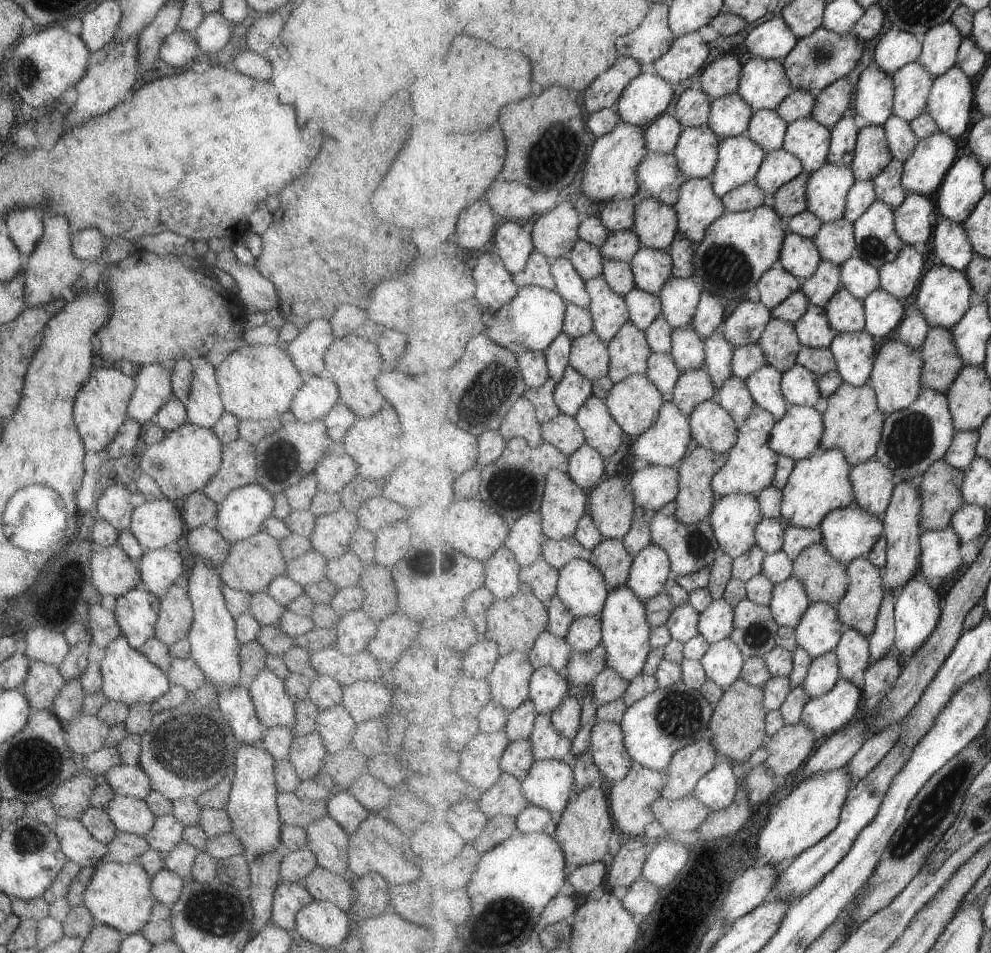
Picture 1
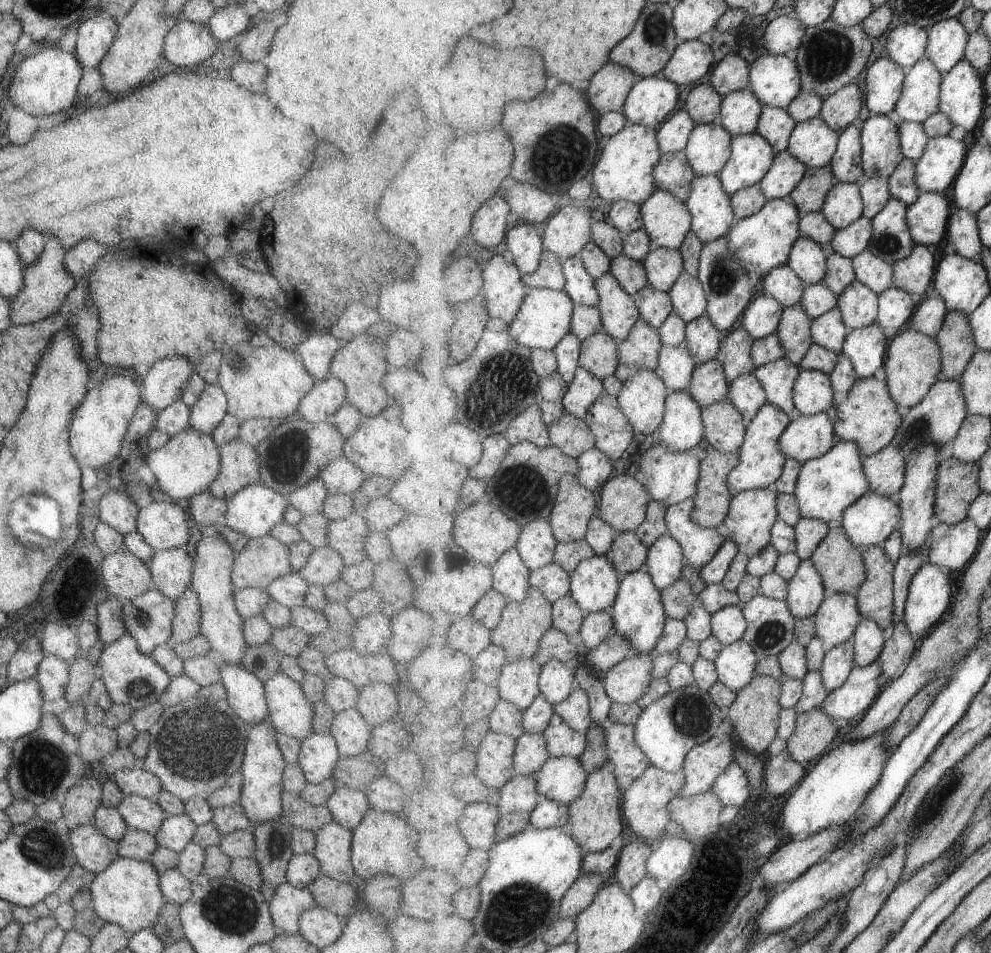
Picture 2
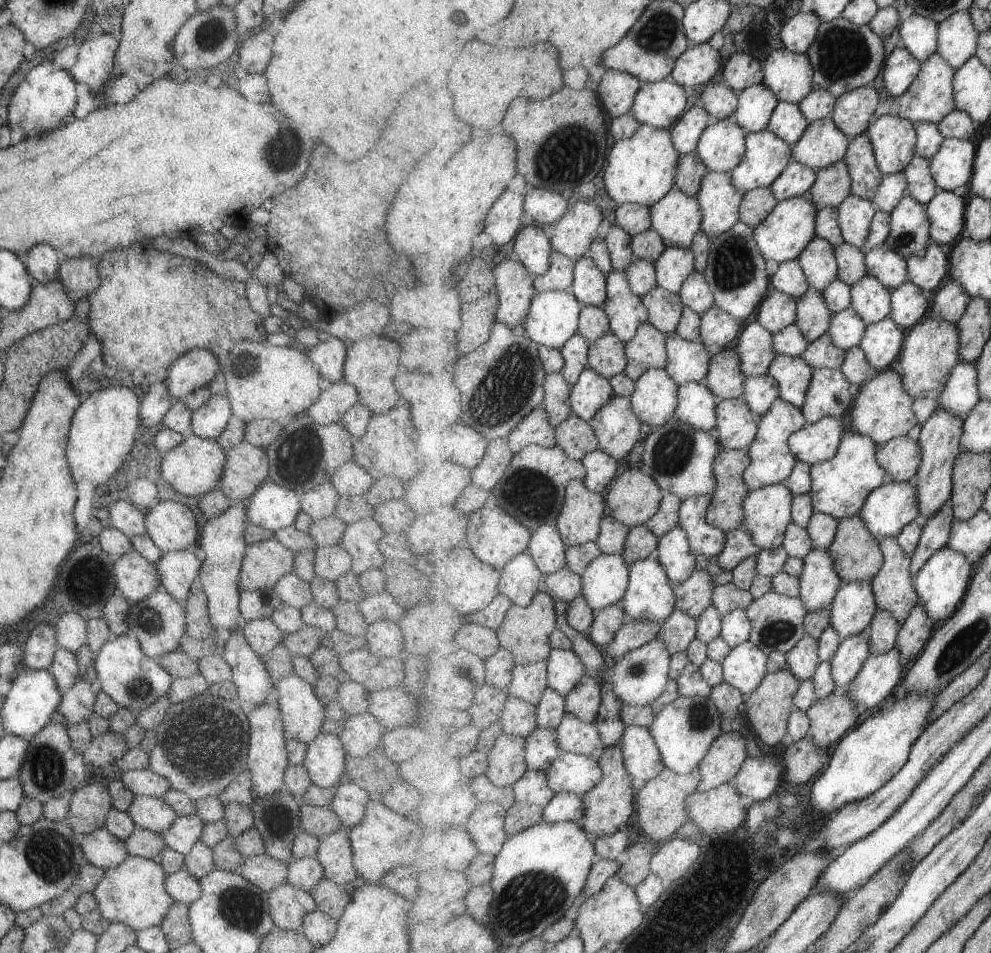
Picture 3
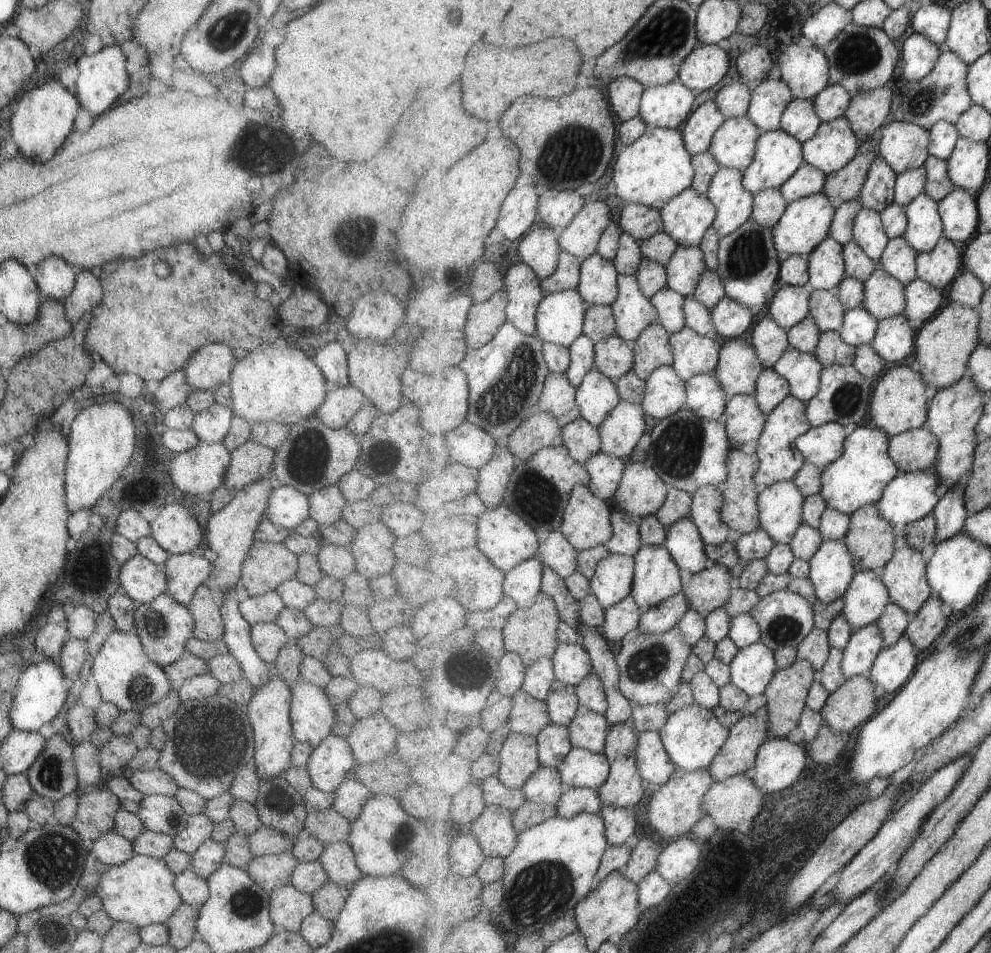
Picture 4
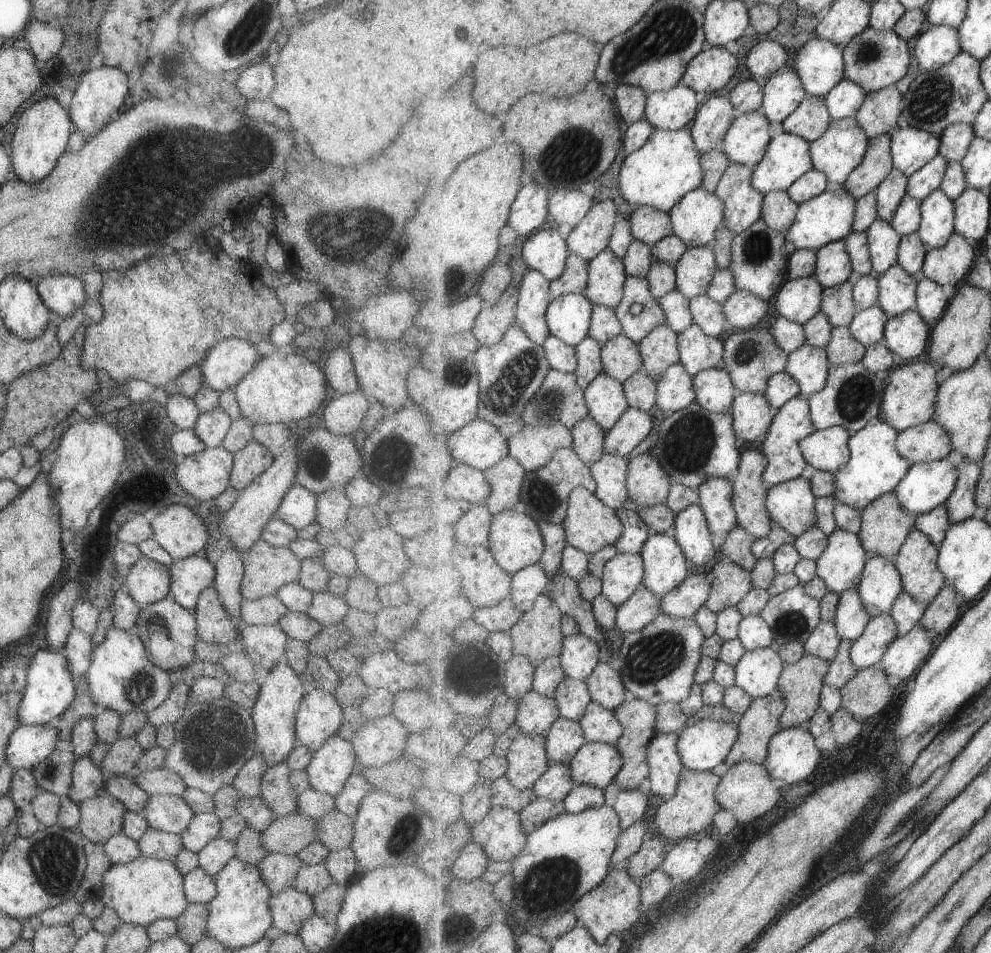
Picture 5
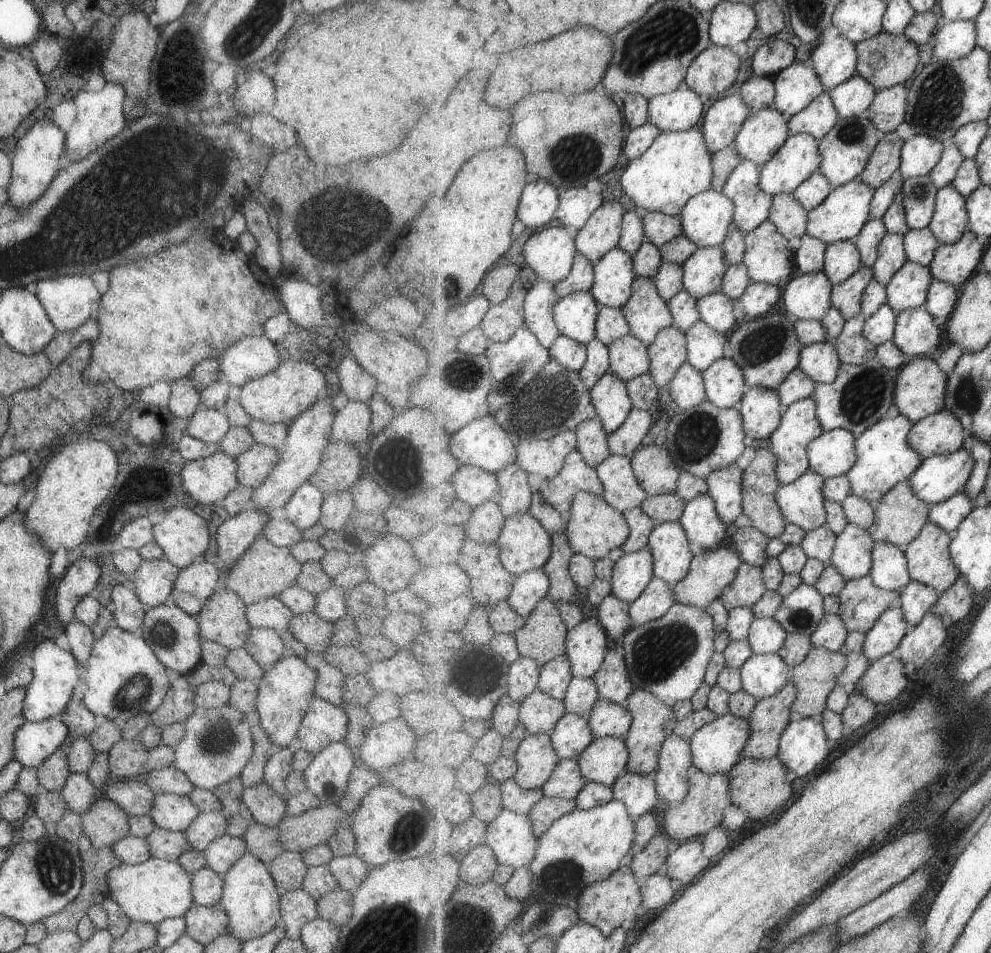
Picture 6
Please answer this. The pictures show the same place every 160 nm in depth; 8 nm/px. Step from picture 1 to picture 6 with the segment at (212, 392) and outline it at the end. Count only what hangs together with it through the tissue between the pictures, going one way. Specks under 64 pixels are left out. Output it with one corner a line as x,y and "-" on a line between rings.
199,407
187,419
185,434
206,443
216,443
229,427
227,417
220,409

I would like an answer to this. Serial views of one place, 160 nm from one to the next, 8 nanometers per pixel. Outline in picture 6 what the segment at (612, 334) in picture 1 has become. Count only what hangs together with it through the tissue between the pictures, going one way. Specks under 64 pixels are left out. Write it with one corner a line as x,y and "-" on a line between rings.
637,277
634,282
634,293
622,309
630,324
631,334
640,338
648,347
656,341
662,330
669,329
675,324
669,302
659,294
655,278

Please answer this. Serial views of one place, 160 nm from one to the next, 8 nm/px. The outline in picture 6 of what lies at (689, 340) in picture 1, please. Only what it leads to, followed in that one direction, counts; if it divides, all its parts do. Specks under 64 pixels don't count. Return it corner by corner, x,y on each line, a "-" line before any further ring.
751,283
745,294
739,299
743,312
751,318
769,314
775,304
781,300
783,287
767,283

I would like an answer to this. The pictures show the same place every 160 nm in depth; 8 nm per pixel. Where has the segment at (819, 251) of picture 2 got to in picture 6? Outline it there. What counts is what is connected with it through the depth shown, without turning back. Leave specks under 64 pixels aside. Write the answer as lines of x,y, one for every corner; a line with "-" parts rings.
855,240
831,243
826,250
824,271
835,285
851,278
863,265
862,254

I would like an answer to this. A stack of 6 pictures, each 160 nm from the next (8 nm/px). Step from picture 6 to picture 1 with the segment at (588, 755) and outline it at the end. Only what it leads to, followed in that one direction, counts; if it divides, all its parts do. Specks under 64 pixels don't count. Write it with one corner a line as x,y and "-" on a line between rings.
559,759
536,760
522,780
522,789
531,805
563,813
578,793
574,767

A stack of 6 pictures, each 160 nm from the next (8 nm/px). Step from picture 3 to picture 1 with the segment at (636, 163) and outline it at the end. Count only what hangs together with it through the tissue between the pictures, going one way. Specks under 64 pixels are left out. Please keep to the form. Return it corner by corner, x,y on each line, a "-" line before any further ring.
615,108
590,113
588,130
597,138
583,169
581,202
606,204
610,199
635,200
640,192
638,182
639,166
647,158
650,150
646,141
646,129
622,120

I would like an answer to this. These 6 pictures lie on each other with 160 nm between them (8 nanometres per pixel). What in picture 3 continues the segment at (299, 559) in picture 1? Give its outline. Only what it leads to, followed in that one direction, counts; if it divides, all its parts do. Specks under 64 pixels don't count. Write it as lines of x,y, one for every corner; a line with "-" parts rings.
339,546
317,548
313,568
317,577
331,582
349,570
349,554

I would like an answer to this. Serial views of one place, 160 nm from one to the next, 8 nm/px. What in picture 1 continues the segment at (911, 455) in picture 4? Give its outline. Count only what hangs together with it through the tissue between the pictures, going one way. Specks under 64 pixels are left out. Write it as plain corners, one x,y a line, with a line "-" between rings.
875,456
851,469
857,504
883,518
893,500
897,483
895,471

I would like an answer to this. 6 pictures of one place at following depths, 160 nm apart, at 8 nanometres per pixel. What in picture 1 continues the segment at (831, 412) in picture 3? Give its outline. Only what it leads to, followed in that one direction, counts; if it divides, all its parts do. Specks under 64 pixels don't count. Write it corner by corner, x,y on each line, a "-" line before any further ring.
797,364
791,370
784,372
782,391
791,405
823,407
824,397
820,387
820,377
806,366

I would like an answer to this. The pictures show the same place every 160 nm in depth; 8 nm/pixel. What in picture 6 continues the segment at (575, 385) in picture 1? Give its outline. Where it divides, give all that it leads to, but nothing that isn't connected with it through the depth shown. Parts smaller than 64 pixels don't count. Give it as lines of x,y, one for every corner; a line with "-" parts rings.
609,372
591,389
592,401
608,433
619,430
635,407
626,383

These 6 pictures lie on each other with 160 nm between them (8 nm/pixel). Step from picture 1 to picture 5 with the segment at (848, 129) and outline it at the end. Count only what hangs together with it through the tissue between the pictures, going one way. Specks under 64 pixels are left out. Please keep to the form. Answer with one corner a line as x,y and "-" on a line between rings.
893,169
890,172
890,176
876,190
878,215
881,219
887,222
891,222
894,219
895,211
902,204
903,197
906,196
909,188
910,177
903,174
902,170

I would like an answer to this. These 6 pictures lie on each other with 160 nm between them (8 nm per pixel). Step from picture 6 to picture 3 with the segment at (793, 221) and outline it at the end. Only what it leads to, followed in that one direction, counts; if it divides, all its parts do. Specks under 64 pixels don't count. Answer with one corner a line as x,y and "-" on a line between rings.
763,187
752,190
745,194
743,199
741,221
746,222
749,226
759,226
779,204
778,198
774,195
774,190

